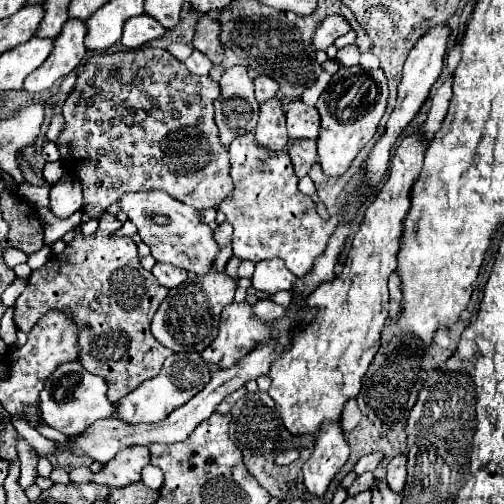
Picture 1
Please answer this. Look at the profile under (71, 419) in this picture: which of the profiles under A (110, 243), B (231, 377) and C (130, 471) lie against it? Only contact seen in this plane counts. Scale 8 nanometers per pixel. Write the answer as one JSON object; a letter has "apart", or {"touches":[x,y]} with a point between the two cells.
{"A":{"touches":[100,377]},"B":{"touches":[91,425]},"C":"apart"}

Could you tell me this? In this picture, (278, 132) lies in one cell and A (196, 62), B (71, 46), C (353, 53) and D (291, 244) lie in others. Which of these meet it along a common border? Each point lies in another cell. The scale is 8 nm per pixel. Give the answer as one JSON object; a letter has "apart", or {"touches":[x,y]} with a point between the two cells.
{"A":"apart","B":"apart","C":"apart","D":{"touches":[265,146]}}

